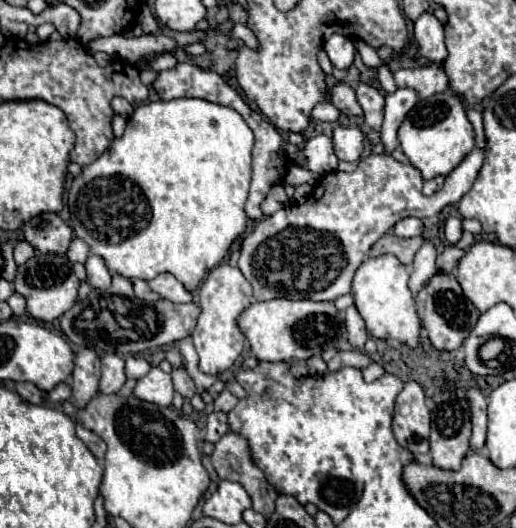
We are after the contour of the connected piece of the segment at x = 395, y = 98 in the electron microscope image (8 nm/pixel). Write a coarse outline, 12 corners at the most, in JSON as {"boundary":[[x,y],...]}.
{"boundary":[[371,84],[385,96],[381,140],[387,152],[399,146],[397,130],[419,98],[413,88],[387,94]]}

